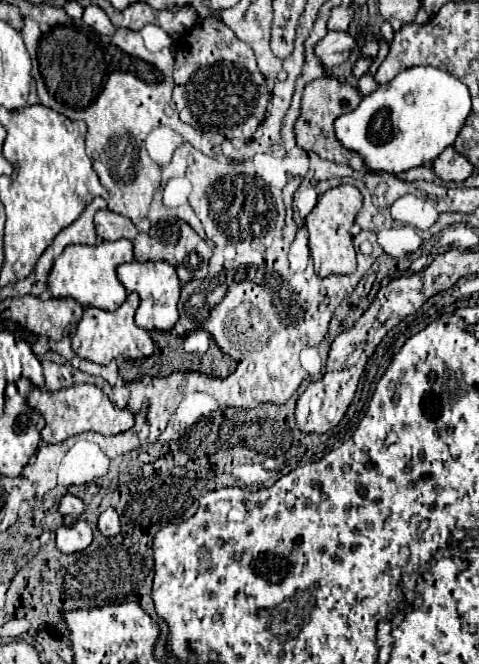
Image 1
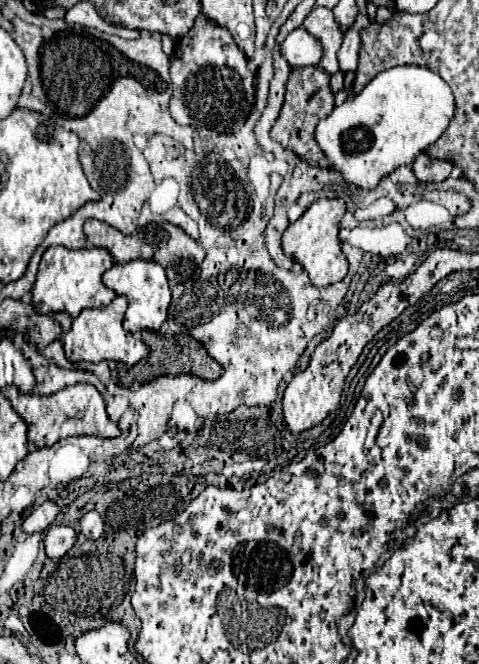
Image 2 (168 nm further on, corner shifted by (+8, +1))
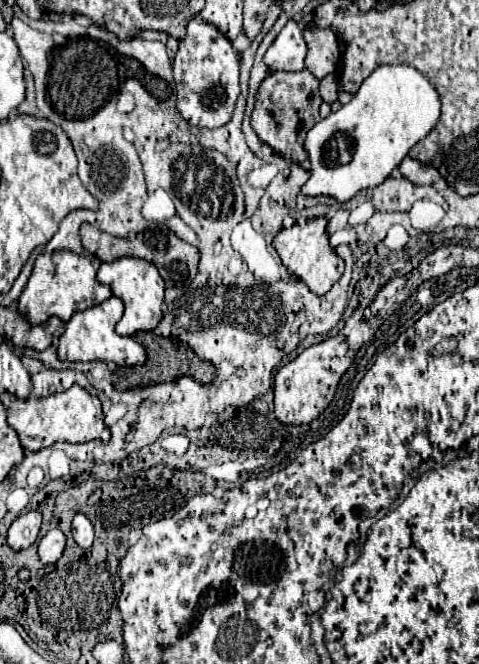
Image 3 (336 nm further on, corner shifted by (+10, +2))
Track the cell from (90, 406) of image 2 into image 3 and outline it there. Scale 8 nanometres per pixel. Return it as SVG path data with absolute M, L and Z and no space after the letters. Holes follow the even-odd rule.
M72 386L66 392L46 396L46 398L26 398L26 400L14 400L8 406L8 424L16 430L20 444L24 450L38 452L42 448L52 446L54 442L72 442L82 444L90 440L110 440L110 430L102 422L102 408L98 396L92 396L80 386Z

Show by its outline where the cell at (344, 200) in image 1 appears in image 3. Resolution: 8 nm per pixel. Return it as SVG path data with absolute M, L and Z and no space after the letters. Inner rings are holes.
M314 218L304 224L294 224L288 230L280 230L272 244L278 256L282 258L282 264L290 270L290 274L296 274L298 280L302 280L318 296L326 294L340 280L344 272L344 260L338 258L328 244L326 218Z

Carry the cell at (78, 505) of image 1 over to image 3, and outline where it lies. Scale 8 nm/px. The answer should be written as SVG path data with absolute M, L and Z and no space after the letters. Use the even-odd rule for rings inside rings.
M26 512L22 516L18 516L12 526L8 528L8 546L12 550L24 550L28 546L32 546L38 538L38 530L42 524L42 514L40 512Z

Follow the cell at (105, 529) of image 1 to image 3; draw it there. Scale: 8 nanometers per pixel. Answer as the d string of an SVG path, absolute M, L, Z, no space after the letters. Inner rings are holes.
M84 514L74 516L74 520L72 520L72 536L74 536L74 542L80 548L90 548L92 546L94 528L92 528L92 522Z

